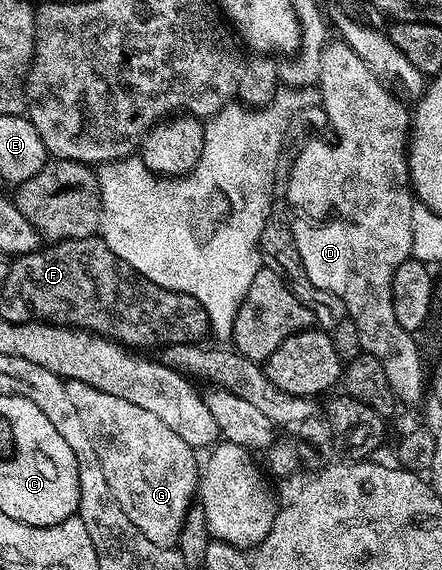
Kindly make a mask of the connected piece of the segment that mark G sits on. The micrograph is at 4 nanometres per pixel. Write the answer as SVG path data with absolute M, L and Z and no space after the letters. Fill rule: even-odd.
M65 381L65 389L75 410L83 422L83 430L87 430L87 438L99 458L99 466L103 466L103 478L107 486L111 486L111 494L125 508L127 518L155 546L176 545L181 527L185 524L185 515L189 512L199 488L199 456L171 426L166 426L155 414L143 410L143 406L135 406L135 402L127 402L123 398L115 398L115 394L107 394L103 390L95 390L87 386L87 382Z

